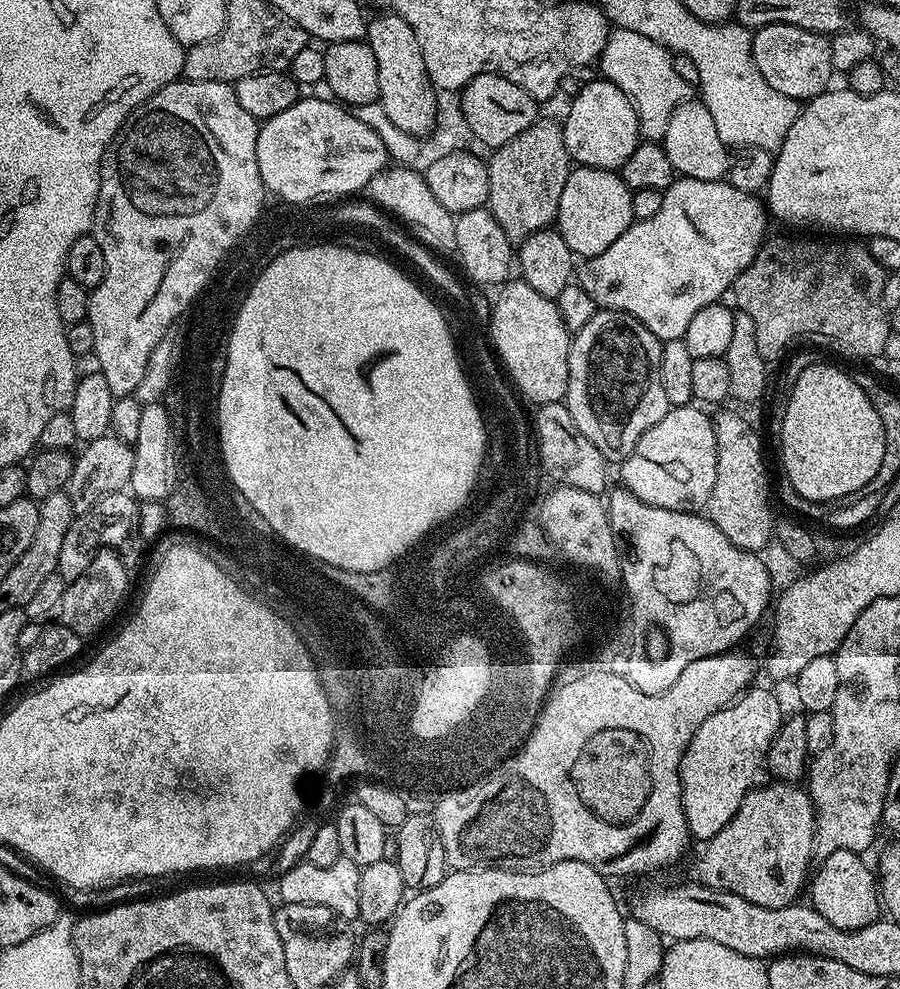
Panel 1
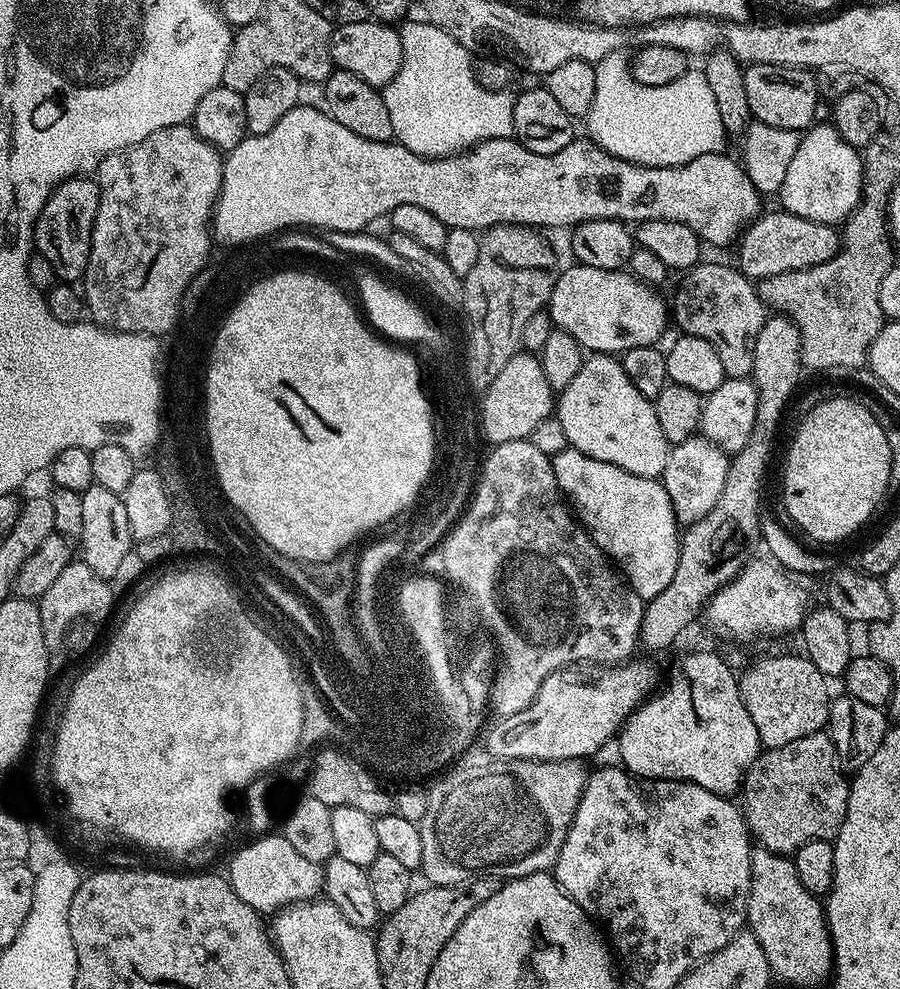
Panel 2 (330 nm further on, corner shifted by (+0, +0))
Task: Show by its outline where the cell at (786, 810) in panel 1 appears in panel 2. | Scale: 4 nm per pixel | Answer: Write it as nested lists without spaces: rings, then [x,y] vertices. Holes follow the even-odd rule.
[[[821,730],[806,738],[798,738],[798,742],[786,742],[786,746],[761,751],[760,757],[746,769],[742,785],[742,811],[751,839],[759,847],[777,852],[780,856],[795,854],[811,840],[835,841],[846,818],[849,783],[827,731]]]

